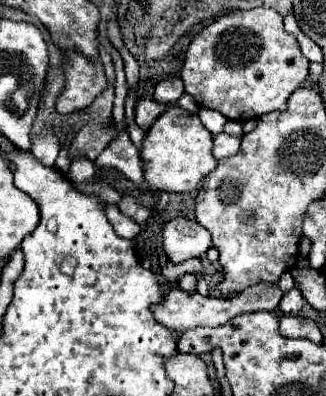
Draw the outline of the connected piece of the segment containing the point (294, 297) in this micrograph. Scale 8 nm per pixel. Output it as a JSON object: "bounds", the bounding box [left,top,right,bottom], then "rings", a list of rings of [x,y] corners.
{"bounds":[279,288,305,314],"rings":[[[293,288],[293,290],[285,292],[285,296],[279,302],[279,308],[281,308],[283,314],[299,314],[301,308],[303,308],[303,304],[305,304],[303,294],[297,288]]]}

